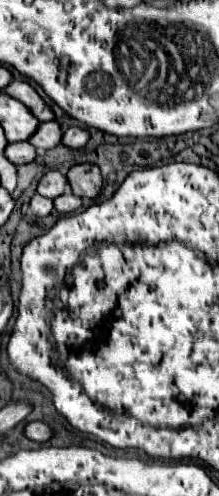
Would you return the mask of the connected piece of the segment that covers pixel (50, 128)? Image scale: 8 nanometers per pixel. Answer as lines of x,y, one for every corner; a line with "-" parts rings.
51,120
51,122
39,124
39,128
35,130
35,134
27,142
33,144
35,150
41,154
41,152
45,152
49,148
55,148
59,144
59,140
61,140
61,134
63,132
61,132
59,124
55,120

